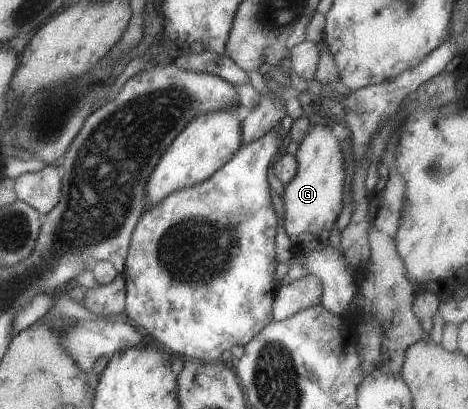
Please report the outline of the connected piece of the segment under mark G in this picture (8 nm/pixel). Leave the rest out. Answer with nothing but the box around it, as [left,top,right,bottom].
[280,125,344,256]

